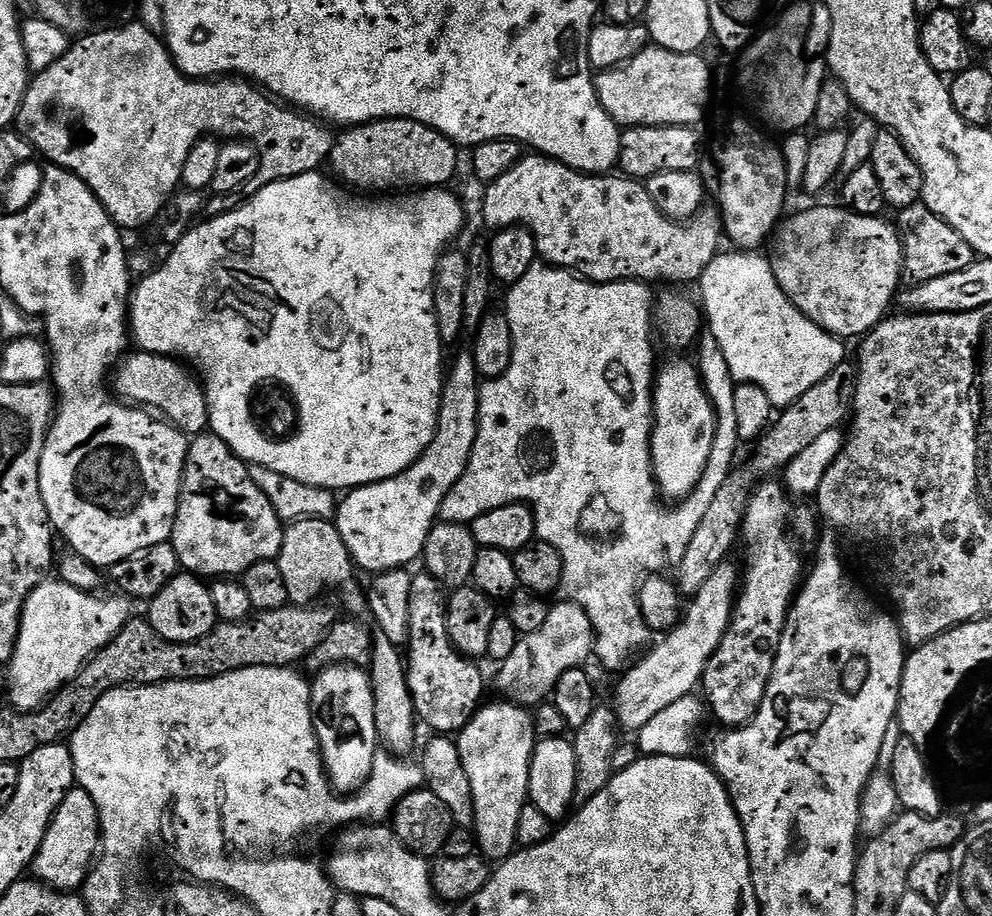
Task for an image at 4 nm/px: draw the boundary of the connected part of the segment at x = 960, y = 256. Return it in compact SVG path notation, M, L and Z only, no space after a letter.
M923 201L901 209L897 216L897 231L900 233L900 241L903 244L904 270L902 276L907 283L921 284L933 278L945 277L946 274L966 269L976 259L975 252L961 238L961 235L944 220L934 215Z

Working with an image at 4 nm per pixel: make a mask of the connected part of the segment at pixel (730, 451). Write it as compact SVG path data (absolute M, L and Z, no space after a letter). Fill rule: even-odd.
M537 262L530 270L526 270L525 276L514 285L511 285L506 292L506 315L510 322L510 334L514 334L514 354L510 358L510 370L506 370L506 374L502 374L497 380L489 380L479 385L480 389L480 414L477 422L477 441L474 442L473 452L470 454L468 468L464 474L462 474L461 480L454 486L448 493L445 501L442 502L439 519L445 524L467 524L471 525L472 521L476 520L482 514L486 514L490 510L498 510L502 506L507 504L527 504L531 507L532 512L536 515L536 534L539 539L545 540L550 546L554 546L562 554L562 582L558 589L559 595L569 604L577 604L582 606L582 610L586 610L586 614L590 618L592 623L592 629L596 632L596 643L594 645L594 656L598 661L601 660L608 668L620 668L644 643L650 639L650 633L646 622L642 618L642 610L638 606L638 598L636 593L638 591L638 581L645 574L664 574L671 570L679 569L680 563L682 562L682 554L686 554L686 550L690 546L690 538L694 538L694 530L698 530L698 522L702 522L702 518L706 518L706 510L710 507L710 502L714 502L714 494L718 494L718 490L722 486L722 482L726 482L728 475L734 470L734 465L737 463L736 460L736 447L742 444L740 435L738 434L738 421L734 415L734 390L736 389L737 383L732 379L730 374L730 366L726 366L726 358L722 354L722 350L718 346L718 342L710 334L701 335L698 341L698 349L700 348L700 360L698 359L698 367L700 370L701 377L704 381L704 388L708 392L708 397L712 403L712 409L716 411L716 437L714 438L714 446L712 447L712 453L710 454L710 462L706 466L706 470L702 474L700 479L700 485L693 490L691 496L679 501L675 505L676 508L671 512L668 508L663 508L659 504L661 501L658 499L658 485L655 476L652 475L652 389L654 387L654 369L657 367L658 359L652 353L652 336L654 340L654 292L649 285L638 281L638 280L619 280L616 284L594 284L591 280L583 279L573 273L565 272L563 268L553 268L551 264L543 262Z

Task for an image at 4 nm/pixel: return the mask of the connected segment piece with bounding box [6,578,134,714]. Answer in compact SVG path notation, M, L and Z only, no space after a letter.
M59 578L45 580L30 593L22 610L16 649L6 664L6 700L17 713L43 708L133 619L133 601L120 594L100 595L78 590Z

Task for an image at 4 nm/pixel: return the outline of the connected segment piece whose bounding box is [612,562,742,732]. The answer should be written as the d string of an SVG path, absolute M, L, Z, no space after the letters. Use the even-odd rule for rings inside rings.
M732 562L720 564L714 574L706 578L702 590L698 590L687 601L680 623L621 680L612 704L617 725L623 731L639 732L659 711L666 710L671 703L678 702L680 698L691 695L701 687L706 666L714 650L718 650L722 638L728 633L741 580L737 565L735 568Z

